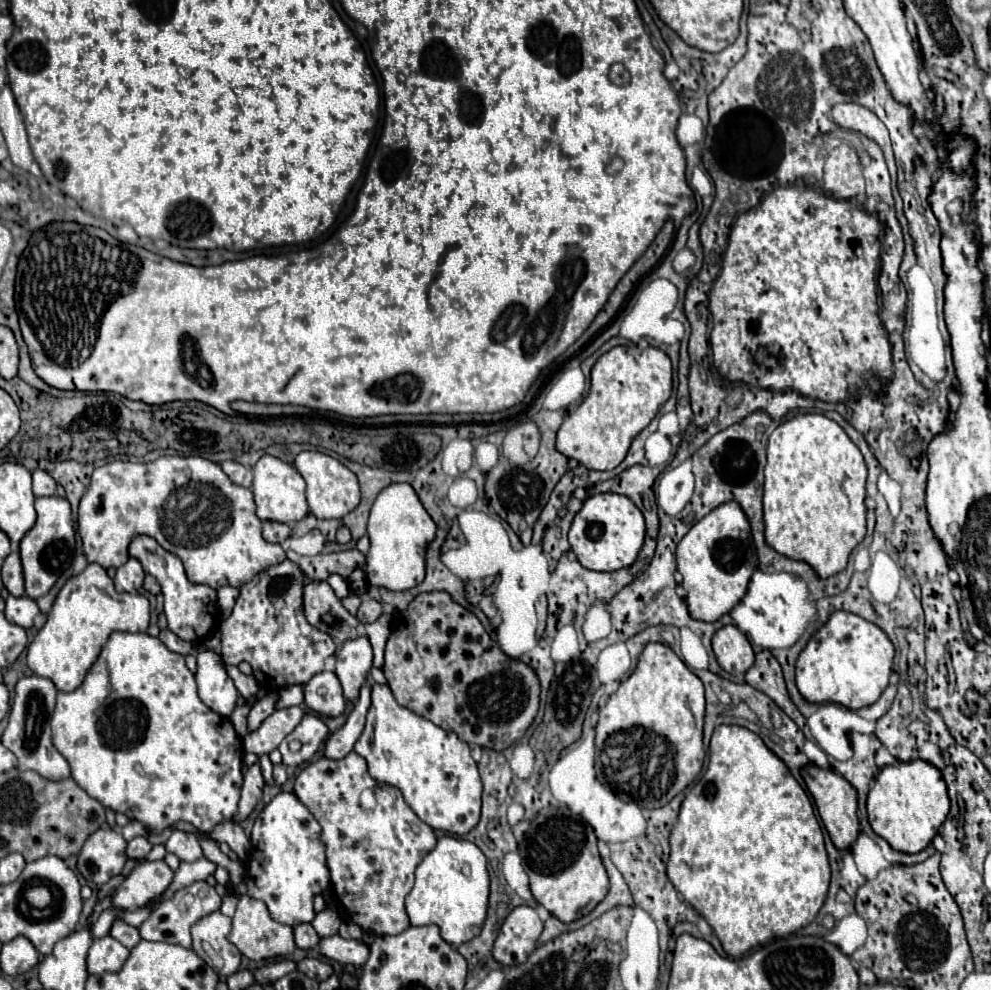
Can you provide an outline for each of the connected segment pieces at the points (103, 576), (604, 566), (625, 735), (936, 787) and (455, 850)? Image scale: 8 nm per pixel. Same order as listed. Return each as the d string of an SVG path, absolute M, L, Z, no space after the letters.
M91 563L83 573L71 577L59 591L53 609L47 615L47 623L39 629L31 645L27 647L27 667L55 683L59 691L73 691L85 679L89 667L99 657L101 647L113 631L147 631L149 625L149 601L143 595L117 593L107 571Z
M599 493L583 503L583 509L575 515L569 529L571 551L579 563L591 571L617 571L629 567L643 547L645 519L635 503L617 493Z
M647 643L637 669L599 711L597 779L623 801L655 809L667 805L703 769L705 687L665 643Z
M923 759L887 765L881 769L873 789L869 791L867 811L873 831L893 849L903 853L919 853L931 843L949 815L947 785L941 771Z
M451 835L441 837L437 847L419 863L415 885L405 897L411 925L437 925L441 937L455 947L477 937L487 917L489 899L489 875L485 865L485 855L475 843Z

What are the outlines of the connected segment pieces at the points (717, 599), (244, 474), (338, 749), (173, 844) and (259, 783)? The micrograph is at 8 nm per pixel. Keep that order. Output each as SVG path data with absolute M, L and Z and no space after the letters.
M735 501L715 507L709 515L705 515L699 523L695 523L677 545L677 571L683 575L681 585L687 589L685 601L691 617L699 621L717 621L721 615L729 613L737 605L737 601L741 601L741 597L745 595L747 583L755 573L755 569L757 569L757 551L751 535L751 525L741 505Z
M223 461L223 463L221 463L221 469L227 473L227 477L229 477L235 485L251 487L253 475L251 475L251 469L247 469L245 465L241 465L241 463L237 463L237 461Z
M363 685L361 691L359 691L359 699L357 699L351 715L347 717L347 723L341 729L337 729L327 739L325 757L337 761L337 759L341 759L341 757L345 757L347 753L353 751L353 745L355 745L355 741L359 739L359 735L363 731L365 715L367 715L369 705L371 705L371 689L369 689L369 685Z
M175 829L171 833L171 837L165 843L165 849L169 853L175 853L181 861L189 861L189 863L203 857L203 849L199 845L199 839L193 833L185 833L179 829Z
M253 765L247 769L245 773L245 783L241 787L241 799L239 799L239 811L237 811L237 817L233 817L235 823L241 823L245 821L251 811L255 809L257 801L261 799L261 791L263 791L263 777L261 777L261 769L259 765Z

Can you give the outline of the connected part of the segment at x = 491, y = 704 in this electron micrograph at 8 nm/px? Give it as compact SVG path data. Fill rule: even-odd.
M419 593L409 603L407 611L401 615L401 623L387 641L383 673L399 705L457 733L461 741L493 751L503 751L517 743L531 727L539 709L541 685L537 681L537 673L533 673L533 669L523 661L517 659L515 663L515 659L507 657L497 641L489 637L481 621L471 611L457 605L449 593Z

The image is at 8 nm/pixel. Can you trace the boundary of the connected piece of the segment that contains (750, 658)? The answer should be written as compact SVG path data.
M725 625L713 635L713 651L719 665L731 675L743 675L755 661L747 635L735 625Z

